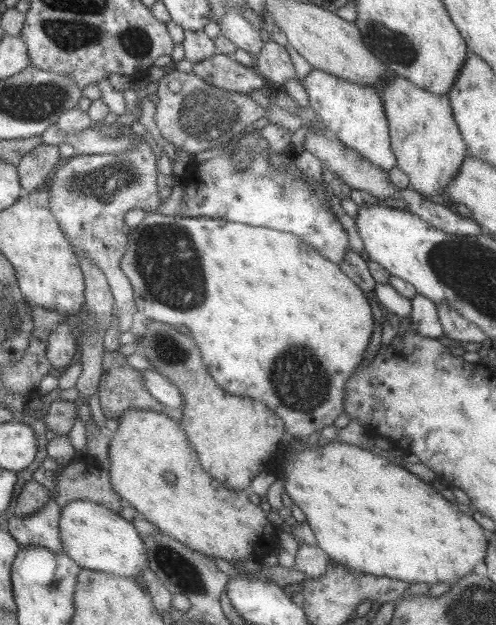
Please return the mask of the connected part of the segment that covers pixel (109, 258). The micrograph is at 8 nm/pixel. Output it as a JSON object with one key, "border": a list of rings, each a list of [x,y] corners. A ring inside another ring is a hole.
{"border":[[[136,138],[134,148],[122,154],[78,155],[74,154],[65,160],[57,169],[48,194],[50,194],[52,213],[60,222],[60,226],[69,236],[76,254],[88,255],[107,274],[109,284],[116,299],[119,312],[119,332],[126,332],[134,324],[134,314],[130,306],[135,303],[135,286],[124,272],[122,260],[126,254],[130,240],[131,227],[126,224],[126,214],[135,208],[152,212],[162,206],[163,198],[158,192],[158,154],[150,148],[150,144]]]}

